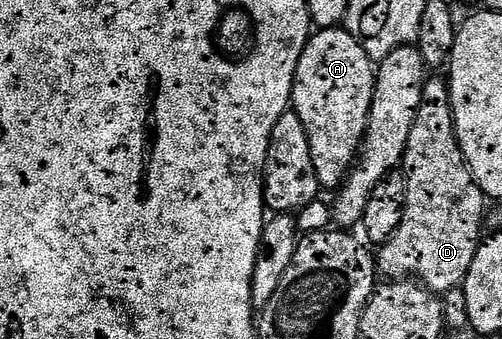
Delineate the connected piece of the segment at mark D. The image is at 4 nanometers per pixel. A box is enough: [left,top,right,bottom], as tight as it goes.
[375,77,486,296]

